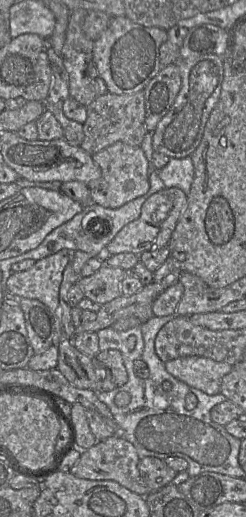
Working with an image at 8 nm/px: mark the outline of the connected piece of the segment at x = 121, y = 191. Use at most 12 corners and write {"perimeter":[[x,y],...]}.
{"perimeter":[[117,142],[93,154],[101,177],[91,202],[117,209],[148,192],[141,147]]}

